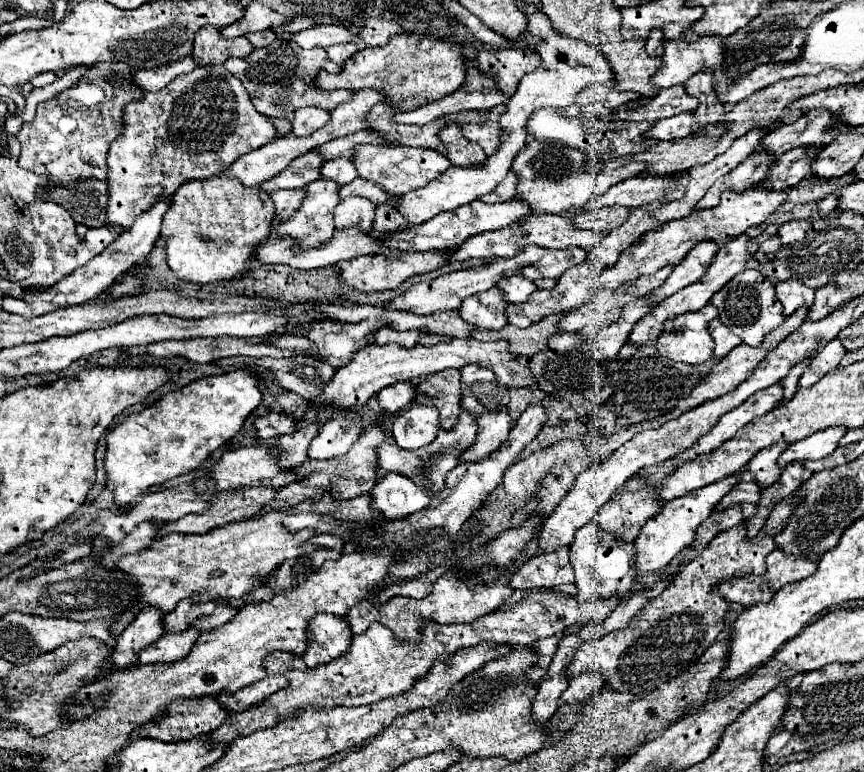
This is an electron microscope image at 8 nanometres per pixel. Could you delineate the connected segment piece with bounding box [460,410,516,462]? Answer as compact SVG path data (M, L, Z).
M508 410L482 414L478 418L478 436L476 436L476 442L460 456L460 460L478 462L478 460L490 458L490 454L494 450L498 450L508 440L508 434L512 432L514 424L516 424L516 420L510 418Z

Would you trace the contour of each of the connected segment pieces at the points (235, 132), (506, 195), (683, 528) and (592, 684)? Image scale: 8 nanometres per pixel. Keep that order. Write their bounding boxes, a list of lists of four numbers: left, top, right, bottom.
[[108,66,278,230],[480,170,516,204],[634,476,738,574],[560,672,604,704]]

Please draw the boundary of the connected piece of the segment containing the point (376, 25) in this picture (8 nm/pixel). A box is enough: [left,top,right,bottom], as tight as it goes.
[360,18,406,46]

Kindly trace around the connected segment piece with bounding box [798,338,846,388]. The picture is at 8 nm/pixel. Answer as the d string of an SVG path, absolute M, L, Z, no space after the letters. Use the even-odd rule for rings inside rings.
M838 338L830 340L830 344L826 344L810 362L810 366L806 368L806 372L802 374L798 386L812 386L818 380L822 380L826 376L826 372L830 372L832 368L836 368L842 360L842 356L846 354L846 348L842 346L842 342Z

